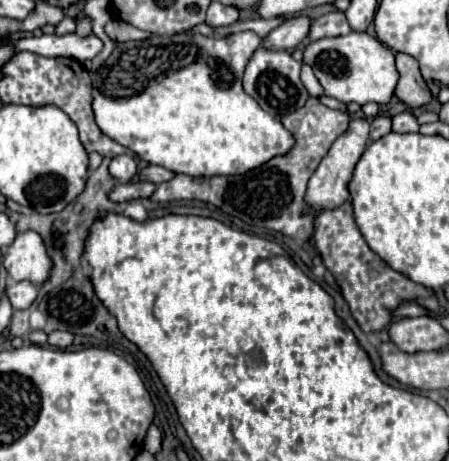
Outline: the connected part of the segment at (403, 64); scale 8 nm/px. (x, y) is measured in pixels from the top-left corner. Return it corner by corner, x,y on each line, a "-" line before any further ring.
398,52
396,54
396,70
400,74
400,80
396,84
396,96
406,102
410,108
424,106
432,100
432,94
426,86
426,80
420,76
418,64
410,54

